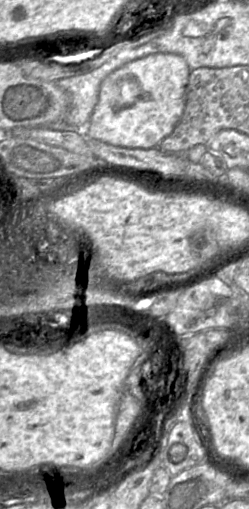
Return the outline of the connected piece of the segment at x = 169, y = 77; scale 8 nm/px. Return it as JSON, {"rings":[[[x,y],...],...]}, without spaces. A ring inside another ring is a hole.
{"rings":[[[171,53],[150,54],[116,69],[100,85],[98,103],[86,126],[86,137],[126,148],[158,147],[183,115],[190,72],[186,60]]]}

